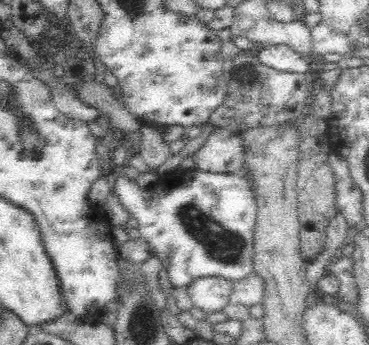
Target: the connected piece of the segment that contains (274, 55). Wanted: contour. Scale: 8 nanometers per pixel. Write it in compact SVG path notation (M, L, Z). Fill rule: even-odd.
M284 43L265 45L256 54L256 60L274 69L309 74L310 65L303 55Z

